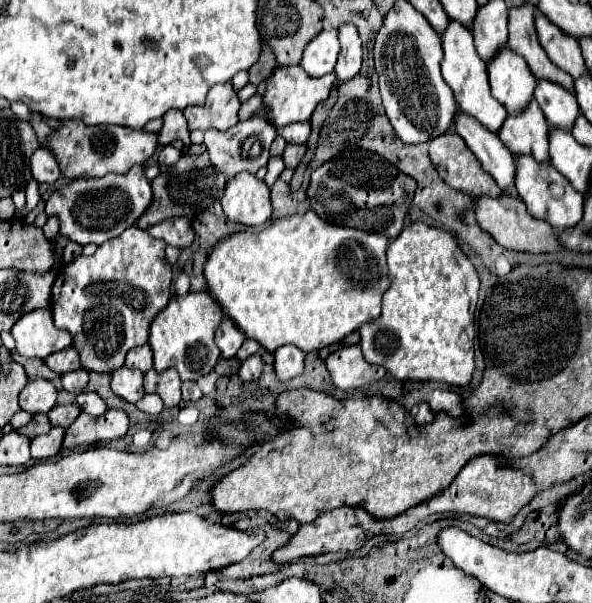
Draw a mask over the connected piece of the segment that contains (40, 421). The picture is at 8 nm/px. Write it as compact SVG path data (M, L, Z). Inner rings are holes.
M39 413L39 415L35 415L25 427L19 427L17 431L19 431L21 435L29 437L29 439L35 439L35 437L39 437L39 435L43 435L43 433L49 433L49 431L51 431L51 423L49 423L49 419L47 419L45 413Z

